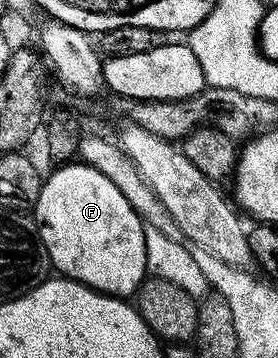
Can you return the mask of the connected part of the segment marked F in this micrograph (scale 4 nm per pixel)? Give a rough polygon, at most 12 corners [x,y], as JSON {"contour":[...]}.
{"contour":[[76,160],[40,183],[48,261],[127,299],[148,274],[145,223]]}

